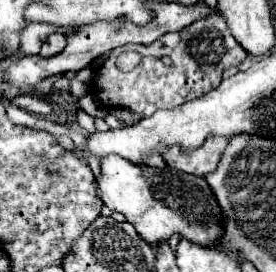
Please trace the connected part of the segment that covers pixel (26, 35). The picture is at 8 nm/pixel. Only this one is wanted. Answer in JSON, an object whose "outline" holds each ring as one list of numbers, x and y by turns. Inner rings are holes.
{"outline":[[31,23,21,33,21,49,19,51,27,53,27,55,37,55,41,49,41,43,45,43,45,39,51,33,61,33,67,37,73,31,79,31,79,27,57,27,51,23]]}

